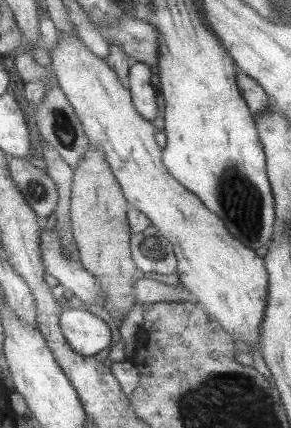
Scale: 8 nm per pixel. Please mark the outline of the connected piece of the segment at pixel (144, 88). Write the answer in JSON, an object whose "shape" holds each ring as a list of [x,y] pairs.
{"shape":[[[131,61],[128,71],[129,88],[131,99],[134,101],[136,112],[155,123],[156,114],[158,114],[159,104],[156,104],[158,98],[157,89],[150,83],[149,65],[138,61]]]}

